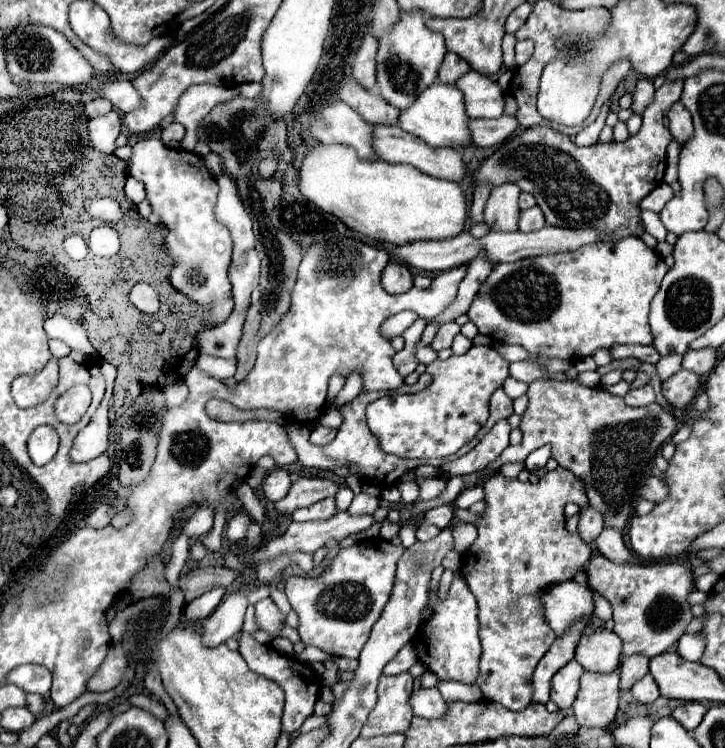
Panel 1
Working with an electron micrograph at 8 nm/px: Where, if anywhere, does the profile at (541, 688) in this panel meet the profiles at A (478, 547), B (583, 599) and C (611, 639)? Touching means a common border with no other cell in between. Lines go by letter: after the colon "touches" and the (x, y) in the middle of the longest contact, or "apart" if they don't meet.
A: touches (535, 668)
B: touches (572, 626)
C: touches (577, 643)

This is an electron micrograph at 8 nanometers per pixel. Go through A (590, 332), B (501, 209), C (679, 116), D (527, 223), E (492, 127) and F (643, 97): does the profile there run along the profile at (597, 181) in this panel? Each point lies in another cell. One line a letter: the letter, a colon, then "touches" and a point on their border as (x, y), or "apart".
A: touches (620, 239)
B: touches (509, 181)
C: touches (671, 106)
D: touches (543, 213)
E: touches (509, 137)
F: touches (649, 102)

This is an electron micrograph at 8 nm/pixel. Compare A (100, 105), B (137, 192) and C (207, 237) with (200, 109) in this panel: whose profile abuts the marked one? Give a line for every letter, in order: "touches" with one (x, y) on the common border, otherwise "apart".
A: apart
B: apart
C: touches (185, 150)

